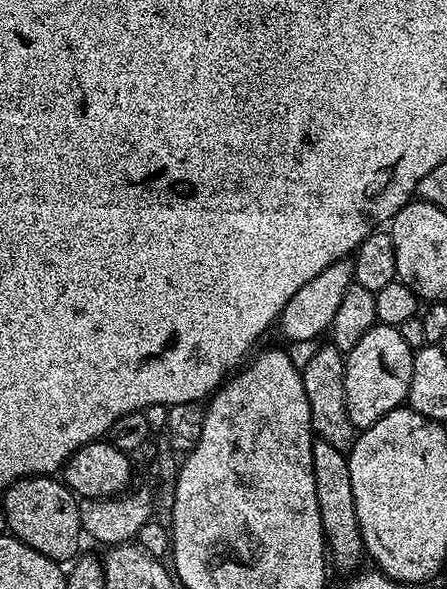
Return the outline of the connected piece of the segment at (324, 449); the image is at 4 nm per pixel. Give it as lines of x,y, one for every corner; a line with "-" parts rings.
317,438
313,442
311,462
315,474
315,498
319,498
319,518
325,531
328,559
332,567
334,564
339,571
356,573
362,567
361,556
363,560
366,551
359,530
359,518
355,514
355,498
351,494
349,457
342,449
331,446
331,442

